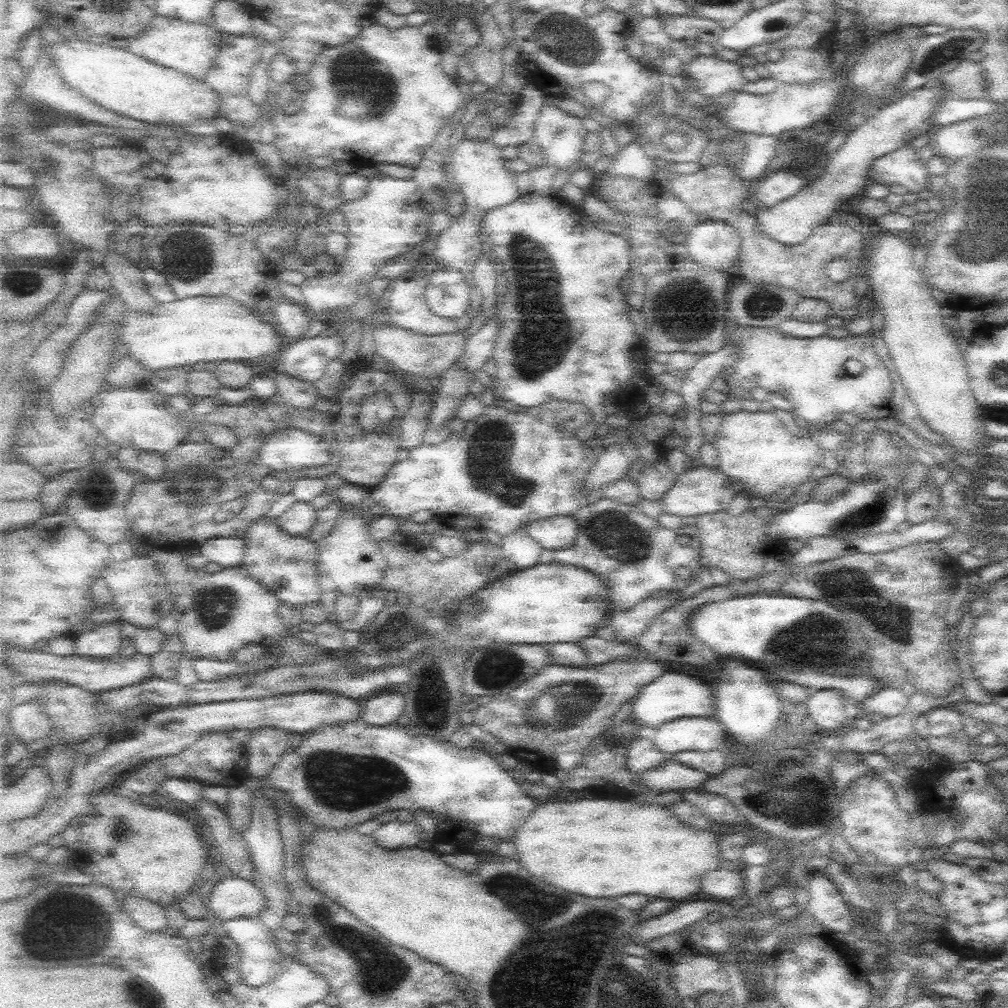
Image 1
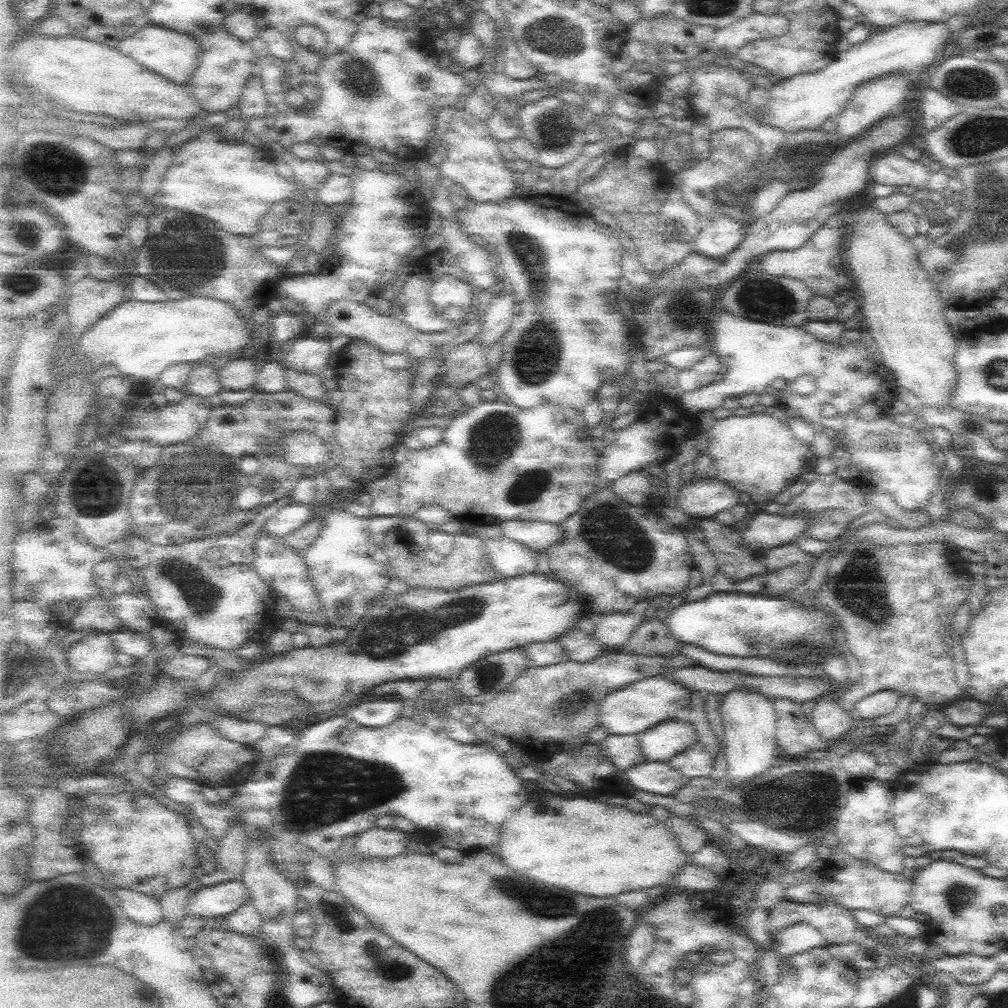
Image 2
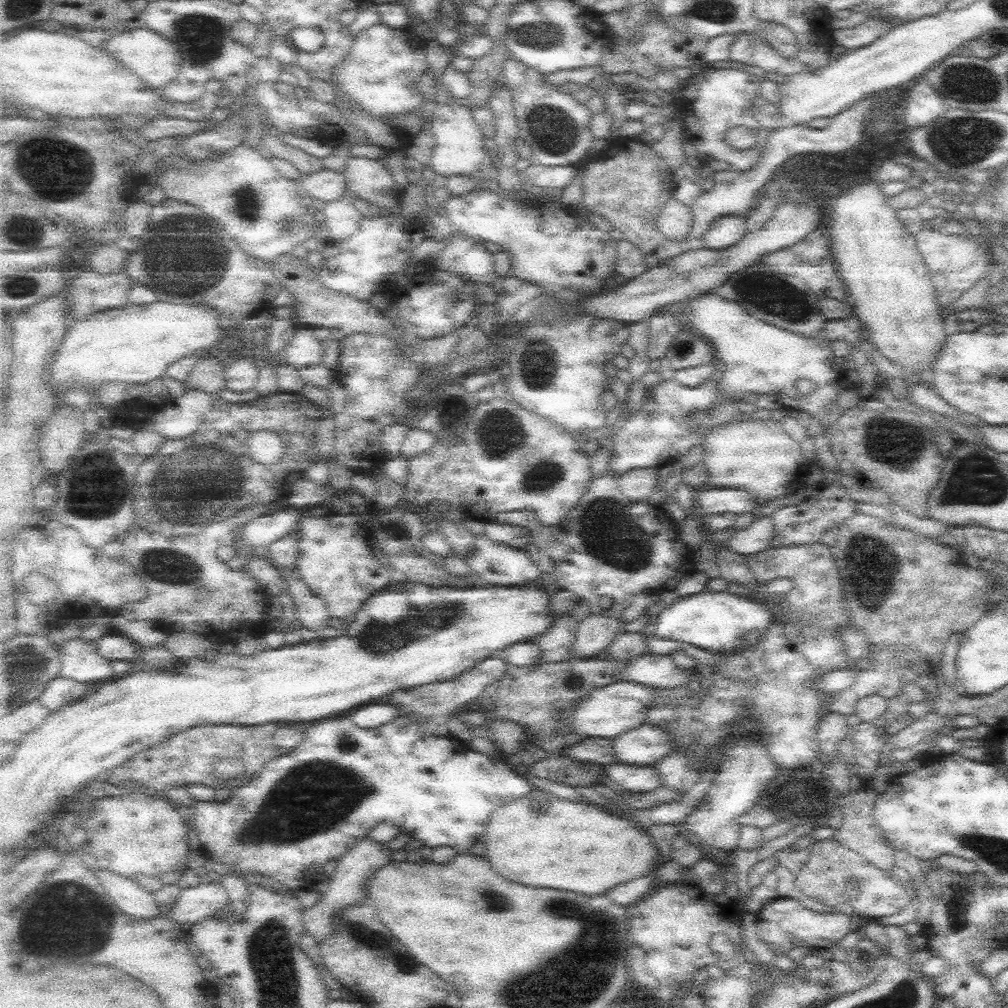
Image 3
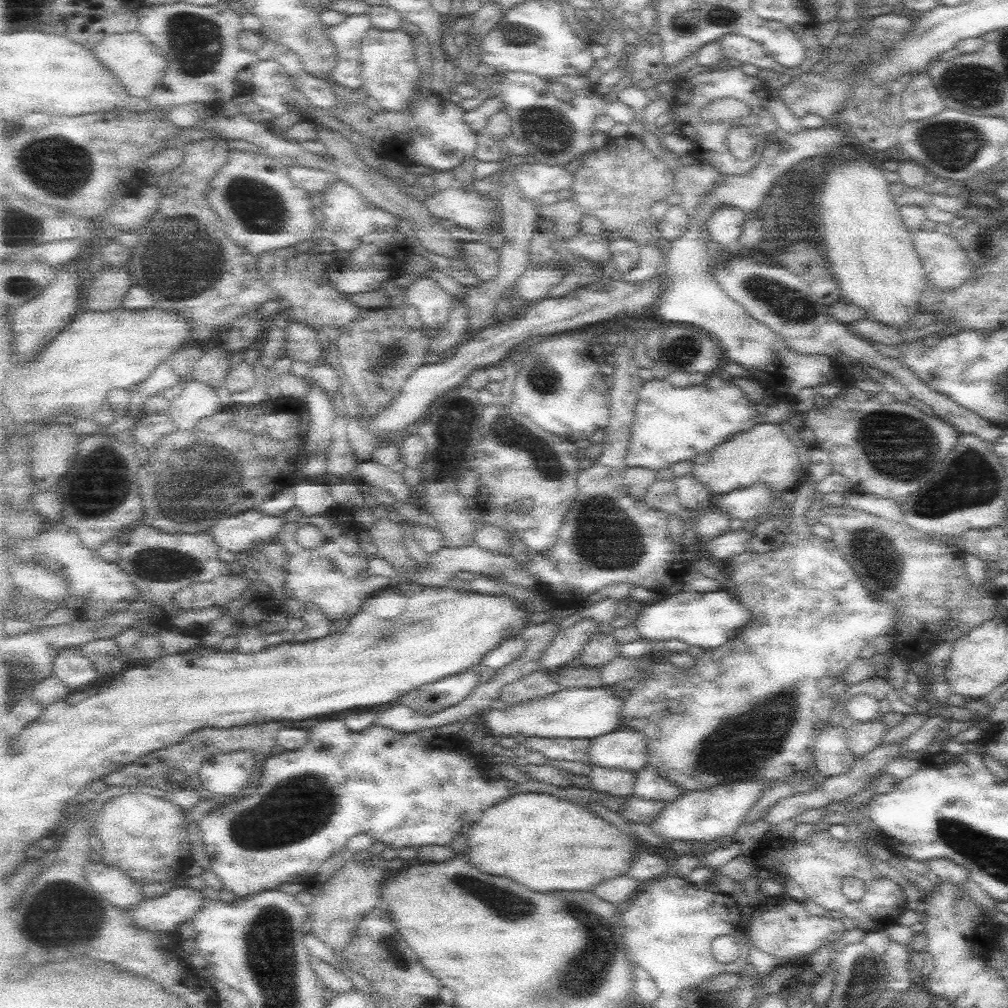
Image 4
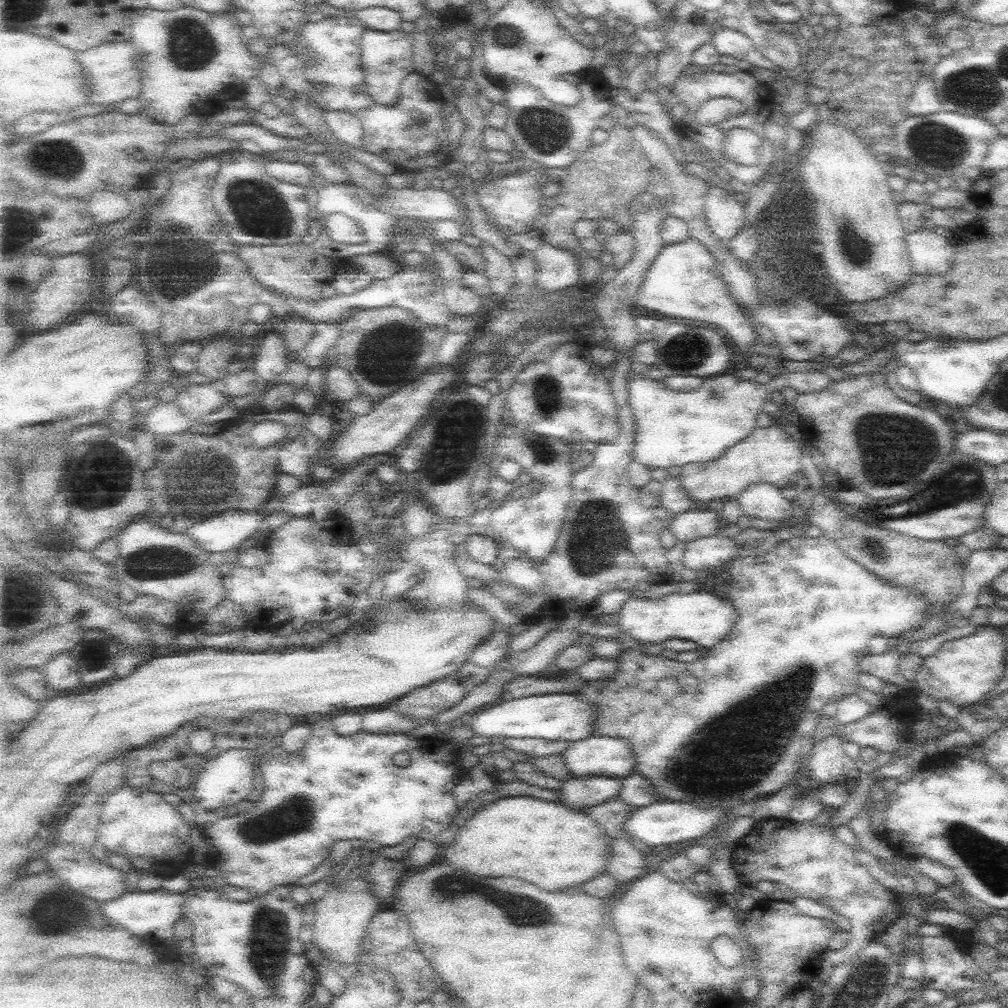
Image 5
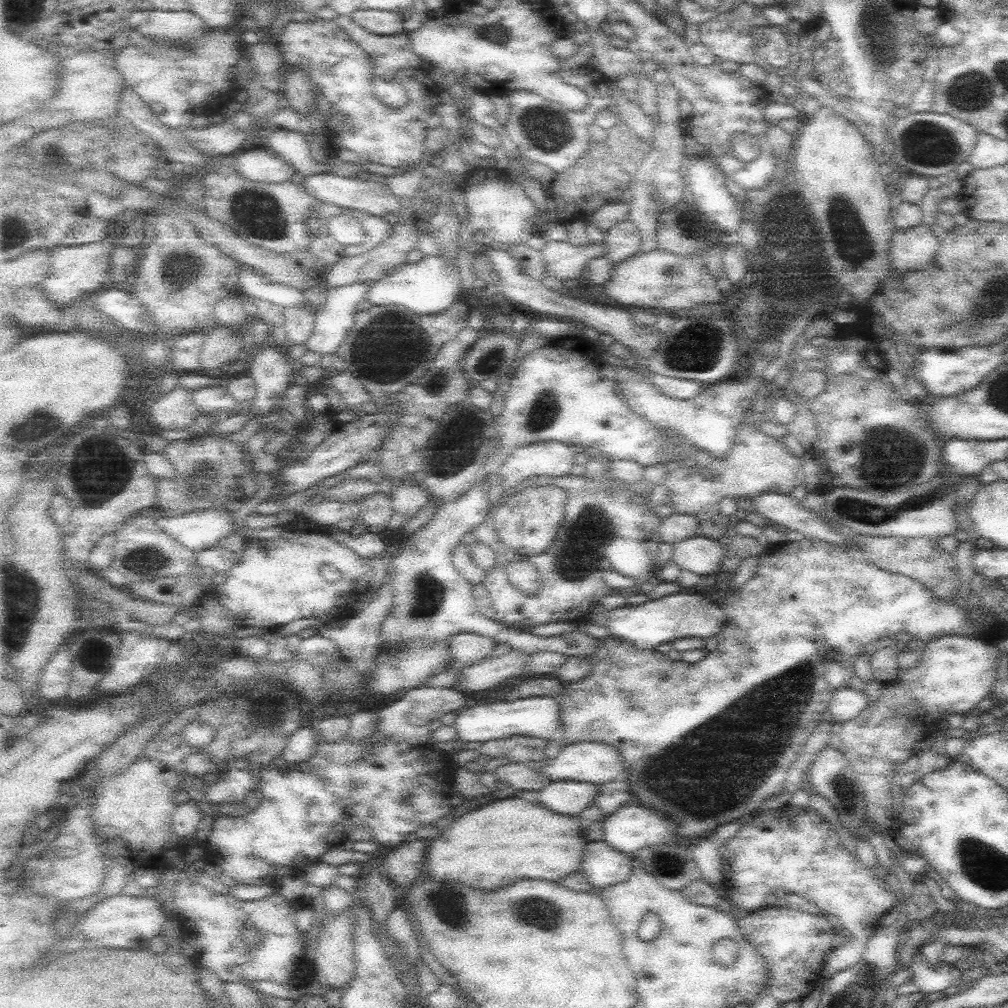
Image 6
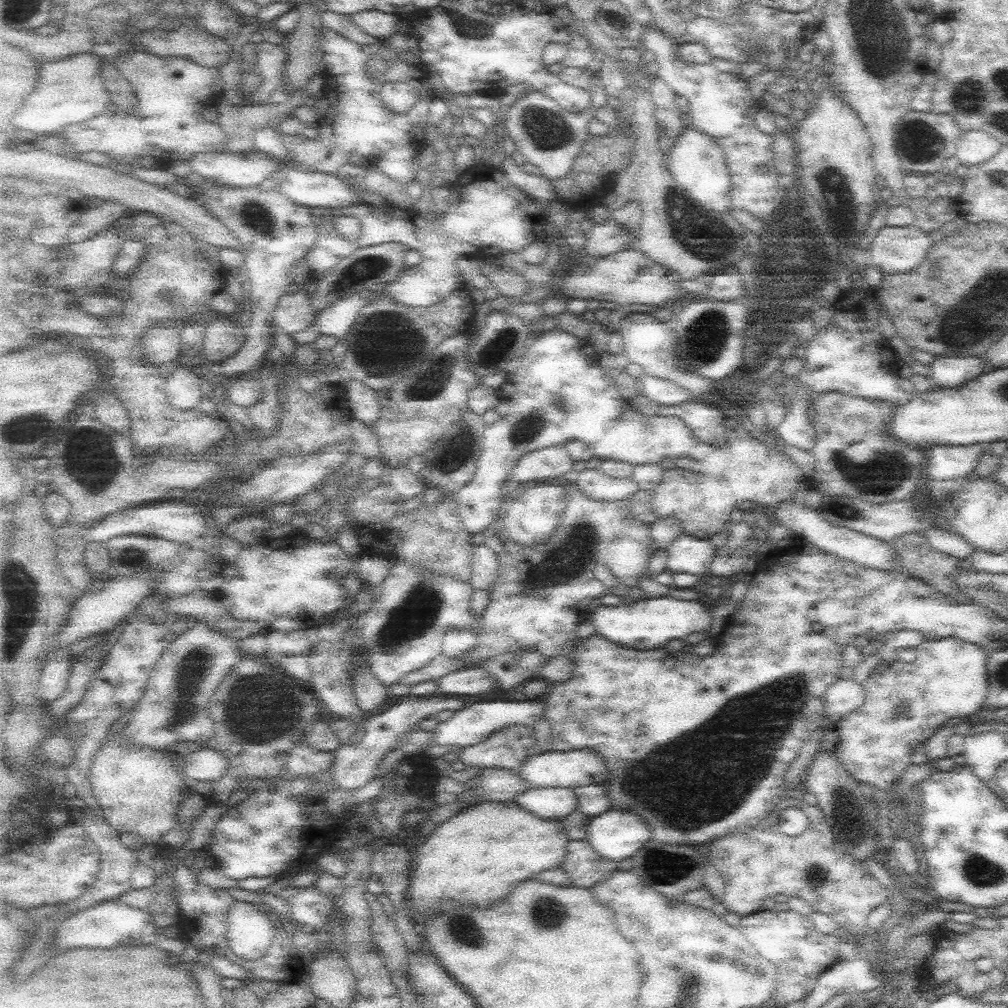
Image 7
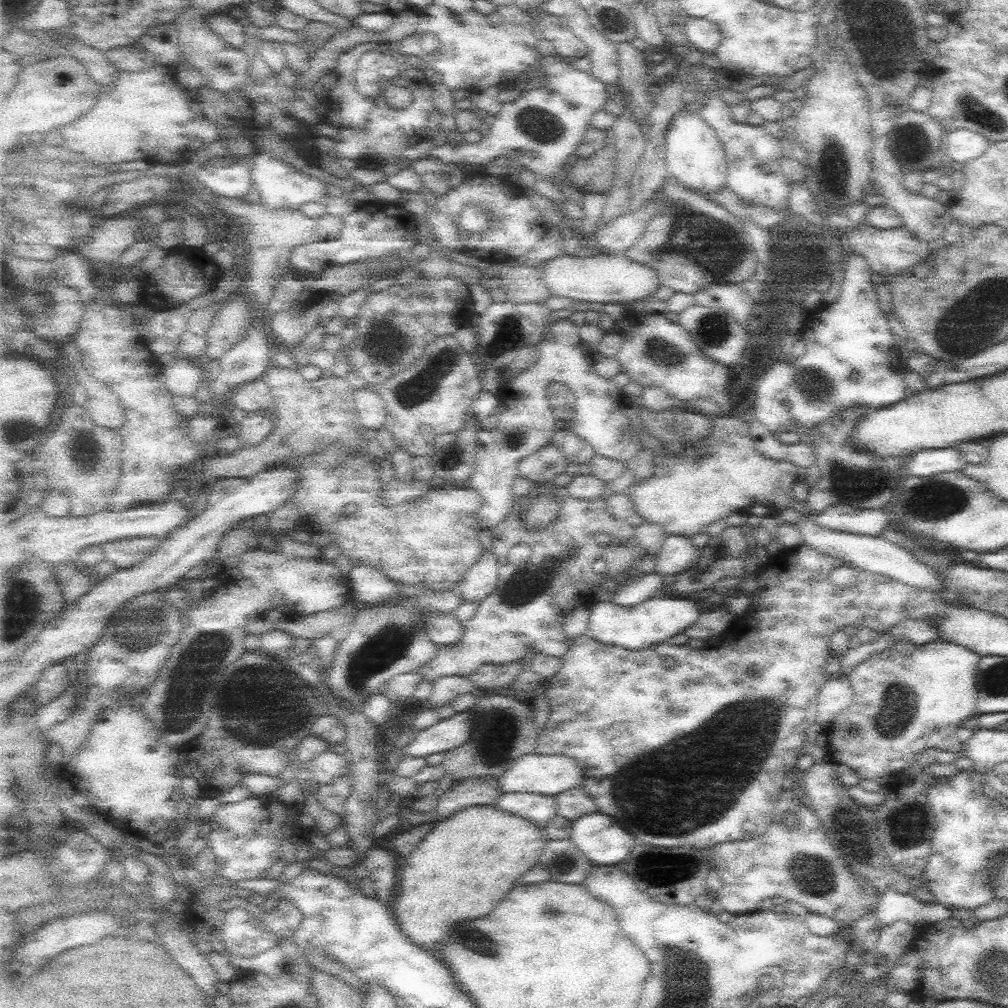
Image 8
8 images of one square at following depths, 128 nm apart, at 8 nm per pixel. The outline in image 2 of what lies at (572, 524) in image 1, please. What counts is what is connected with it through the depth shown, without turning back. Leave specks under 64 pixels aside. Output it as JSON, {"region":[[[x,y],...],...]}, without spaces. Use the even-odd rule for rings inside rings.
{"region":[[[509,520],[500,525],[504,536],[538,553],[545,552],[564,535],[562,524],[550,524],[544,520]]]}

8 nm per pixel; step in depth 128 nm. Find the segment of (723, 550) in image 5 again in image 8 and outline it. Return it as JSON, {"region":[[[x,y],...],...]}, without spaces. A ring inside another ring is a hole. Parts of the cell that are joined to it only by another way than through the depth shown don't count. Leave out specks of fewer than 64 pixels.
{"region":[[[667,535],[655,556],[656,572],[662,576],[677,575],[688,570],[699,558],[699,548],[692,540],[680,535]]]}

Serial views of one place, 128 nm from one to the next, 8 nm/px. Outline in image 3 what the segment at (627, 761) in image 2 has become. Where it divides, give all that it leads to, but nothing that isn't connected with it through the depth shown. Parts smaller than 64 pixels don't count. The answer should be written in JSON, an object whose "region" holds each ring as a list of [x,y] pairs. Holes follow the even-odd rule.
{"region":[[[588,737],[578,743],[573,743],[561,749],[563,754],[570,754],[570,758],[588,762],[588,764],[606,765],[620,762],[618,756],[612,752],[612,739]]]}

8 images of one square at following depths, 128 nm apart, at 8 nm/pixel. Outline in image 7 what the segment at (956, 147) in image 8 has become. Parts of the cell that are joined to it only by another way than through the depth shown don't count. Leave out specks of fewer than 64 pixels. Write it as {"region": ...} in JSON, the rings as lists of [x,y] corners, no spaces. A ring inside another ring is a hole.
{"region":[[[966,131],[960,137],[956,156],[958,164],[967,167],[977,165],[996,156],[1002,144],[986,131]]]}

